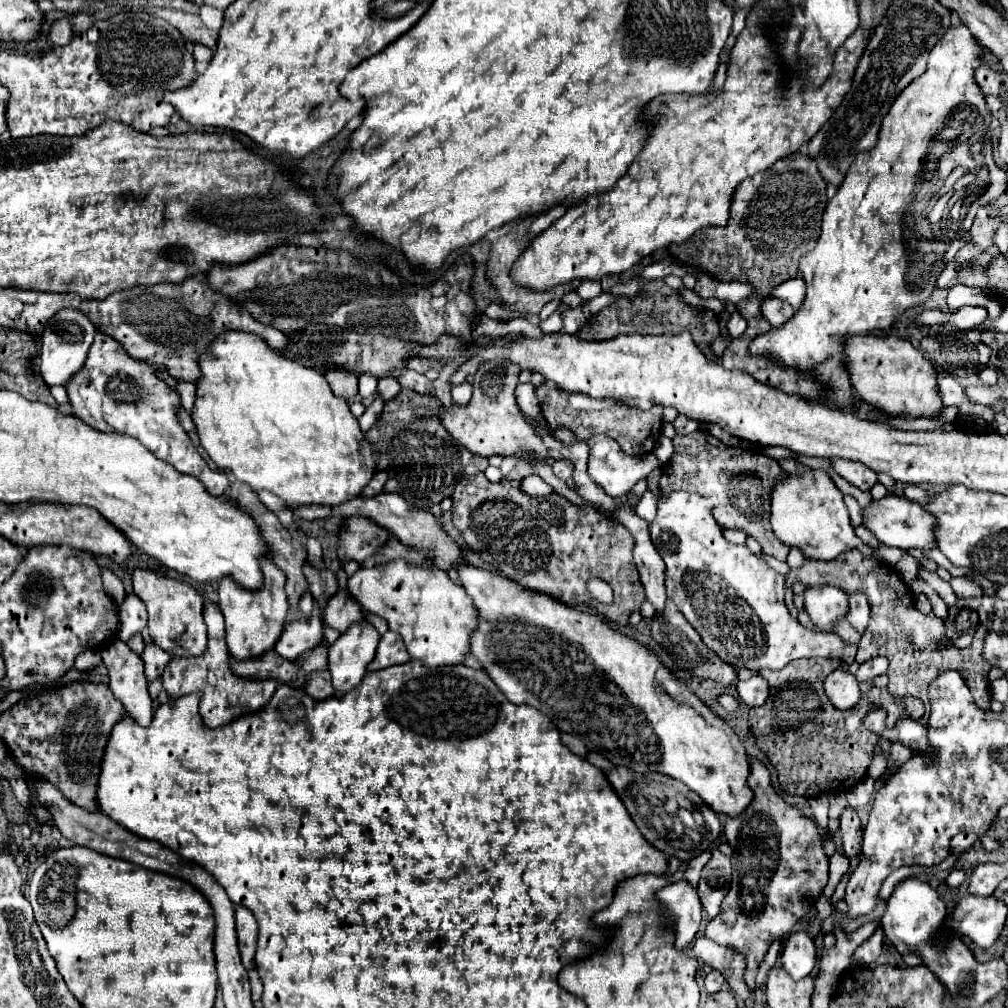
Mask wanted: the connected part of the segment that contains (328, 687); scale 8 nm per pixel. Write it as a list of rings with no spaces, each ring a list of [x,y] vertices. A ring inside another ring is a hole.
[[[324,670],[324,672],[314,672],[310,674],[308,678],[308,684],[306,684],[306,692],[316,698],[316,700],[324,700],[324,698],[332,698],[336,696],[336,690],[330,682],[330,674]]]

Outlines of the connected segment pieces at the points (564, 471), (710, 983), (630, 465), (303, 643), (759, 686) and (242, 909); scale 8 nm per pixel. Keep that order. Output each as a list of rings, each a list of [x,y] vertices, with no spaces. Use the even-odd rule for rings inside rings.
[[[556,460],[552,464],[552,470],[554,470],[554,474],[560,480],[568,480],[572,476],[572,462],[568,462],[568,460]]]
[[[712,970],[710,974],[706,974],[706,978],[704,978],[704,988],[706,988],[708,994],[714,994],[714,992],[722,990],[722,984],[724,984],[724,976],[718,974],[716,970]]]
[[[596,434],[592,438],[588,438],[586,442],[590,446],[590,460],[588,460],[588,474],[590,478],[602,486],[606,490],[608,496],[612,498],[620,498],[626,496],[640,478],[646,478],[654,468],[660,468],[658,460],[654,454],[644,454],[644,456],[628,456],[622,452],[622,448],[618,446],[618,442],[614,442],[612,438],[608,438],[606,434]]]
[[[316,604],[312,613],[312,618],[308,620],[298,620],[290,626],[284,628],[284,634],[276,642],[276,652],[282,658],[294,660],[300,654],[316,648],[322,644],[322,622],[320,622],[320,613]]]
[[[756,674],[746,682],[738,682],[738,694],[746,706],[762,706],[768,698],[768,682],[764,682],[760,674]]]
[[[236,906],[236,932],[238,932],[238,946],[242,954],[242,964],[246,968],[254,966],[254,952],[256,952],[256,940],[258,940],[258,926],[254,914],[246,906]]]

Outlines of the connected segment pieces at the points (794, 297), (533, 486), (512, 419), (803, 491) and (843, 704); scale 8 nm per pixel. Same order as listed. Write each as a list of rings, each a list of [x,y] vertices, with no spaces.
[[[796,276],[796,278],[786,280],[784,284],[778,284],[776,288],[772,288],[772,294],[770,296],[780,298],[780,300],[786,300],[794,308],[798,308],[800,302],[804,300],[804,294],[806,294],[806,284],[804,284],[804,280],[800,276]]]
[[[530,474],[530,476],[522,478],[520,490],[524,490],[524,494],[528,494],[528,496],[548,496],[554,492],[552,486],[546,484],[538,474]]]
[[[486,362],[478,368],[474,376],[474,394],[468,406],[452,406],[450,410],[442,408],[438,414],[444,428],[470,452],[490,458],[490,456],[518,456],[518,460],[528,462],[532,468],[538,464],[552,464],[552,458],[548,458],[548,450],[540,446],[540,438],[536,438],[536,430],[528,426],[528,420],[524,418],[520,406],[516,406],[516,384],[518,384],[520,366],[514,366],[512,362]]]
[[[812,470],[806,474],[788,474],[788,478],[778,482],[772,492],[770,522],[776,538],[790,548],[802,550],[806,560],[830,562],[832,558],[838,558],[844,550],[856,546],[867,554],[867,558],[874,557],[873,550],[854,534],[854,528],[850,526],[842,492],[822,470]]]
[[[842,668],[828,674],[828,678],[824,680],[824,690],[826,690],[828,700],[838,710],[854,708],[856,702],[860,700],[858,680],[854,678],[854,674],[850,674],[848,670],[842,670]]]

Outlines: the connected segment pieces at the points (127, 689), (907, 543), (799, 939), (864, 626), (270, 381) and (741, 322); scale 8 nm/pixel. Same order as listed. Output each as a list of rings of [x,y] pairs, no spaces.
[[[110,638],[108,642],[104,642],[104,646],[100,646],[102,652],[102,660],[108,666],[108,676],[110,676],[110,690],[114,694],[116,700],[122,702],[126,714],[130,718],[134,718],[136,724],[140,726],[148,726],[152,722],[152,700],[148,694],[148,682],[144,676],[144,662],[138,654],[134,654],[120,638]]]
[[[886,496],[882,500],[872,500],[872,504],[862,510],[864,526],[870,528],[876,538],[888,546],[898,546],[902,550],[918,548],[918,550],[934,550],[936,548],[936,518],[918,502],[910,502],[902,496]]]
[[[796,932],[786,940],[782,950],[782,966],[794,980],[808,976],[816,966],[816,960],[818,952],[814,940],[806,932]]]
[[[852,594],[848,600],[850,600],[850,612],[848,612],[846,620],[860,634],[864,634],[868,630],[868,622],[870,622],[870,606],[862,594]]]
[[[224,332],[220,338],[216,338],[212,342],[212,348],[208,348],[204,356],[200,356],[200,370],[202,370],[202,376],[198,380],[198,398],[196,398],[194,414],[192,414],[192,420],[194,420],[196,428],[198,428],[200,444],[204,446],[204,450],[208,452],[208,456],[212,458],[212,462],[218,468],[228,468],[238,480],[246,482],[252,490],[268,490],[268,492],[280,496],[290,506],[302,506],[302,504],[342,504],[342,502],[348,502],[348,500],[360,496],[362,490],[366,488],[366,484],[376,474],[376,470],[378,470],[376,446],[362,444],[362,440],[366,436],[360,430],[358,418],[350,412],[348,402],[344,398],[334,396],[334,392],[330,390],[330,386],[328,386],[328,382],[326,382],[326,378],[324,378],[324,374],[320,370],[306,368],[306,366],[302,366],[298,362],[292,362],[288,358],[278,356],[262,338],[258,338],[254,334],[246,334],[246,332]]]
[[[734,312],[734,314],[730,316],[730,322],[728,322],[728,332],[730,332],[734,338],[738,338],[738,336],[742,336],[742,334],[746,332],[746,320],[744,320],[738,312]]]

